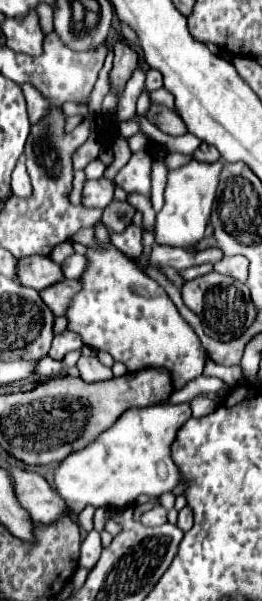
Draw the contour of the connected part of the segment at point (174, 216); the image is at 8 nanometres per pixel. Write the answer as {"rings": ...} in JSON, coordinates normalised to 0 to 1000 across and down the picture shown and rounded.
{"rings":[[[729,265],[714,275],[645,285],[637,291],[637,311],[630,311],[630,341],[599,354],[599,381],[592,381],[592,401],[607,408],[653,408],[653,411],[698,411],[737,418],[737,404],[775,398],[775,384],[798,371],[805,344],[821,334],[821,314],[836,304],[836,285],[851,278],[851,268],[828,271],[767,271]]]}

